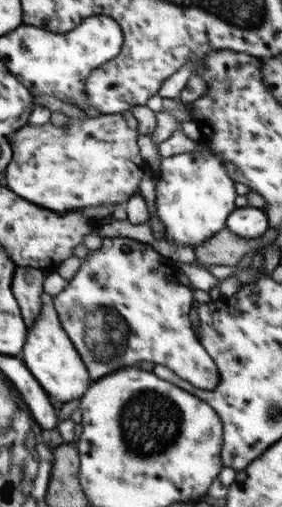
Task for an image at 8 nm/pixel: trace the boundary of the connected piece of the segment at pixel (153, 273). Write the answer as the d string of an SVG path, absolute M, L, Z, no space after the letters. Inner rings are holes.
M128 237L103 238L102 247L100 249L89 251L89 255L82 260L81 267L68 282L67 287L63 289L61 293L54 296L53 303L63 329L67 332L67 335L70 337L75 350L81 356L83 362L85 362L85 367L89 372L91 381L98 380L107 374L111 374L115 369L121 369L121 367L127 367L127 365L135 365L135 363L139 363L139 361L153 361L155 364L165 365L165 367L172 369L181 379L188 381L195 387L204 390L212 390L217 386L217 382L219 382L219 369L217 369L217 363L206 353L206 350L201 346L199 339L196 337L194 329L191 328L189 311L194 304L193 292L189 290L189 287L179 282L177 278L178 274L179 268L173 260L159 254L150 244Z

